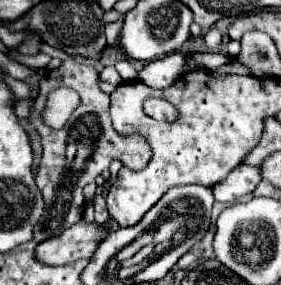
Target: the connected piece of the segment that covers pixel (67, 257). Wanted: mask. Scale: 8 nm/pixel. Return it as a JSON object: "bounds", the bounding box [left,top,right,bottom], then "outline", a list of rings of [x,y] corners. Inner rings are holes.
{"bounds":[36,220,104,266],"outline":[[[80,220],[78,224],[64,230],[60,236],[48,238],[36,246],[36,260],[48,266],[70,264],[80,258],[90,258],[94,254],[94,246],[104,238],[96,224],[86,224]]]}

